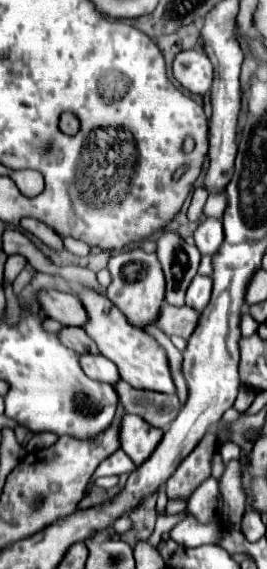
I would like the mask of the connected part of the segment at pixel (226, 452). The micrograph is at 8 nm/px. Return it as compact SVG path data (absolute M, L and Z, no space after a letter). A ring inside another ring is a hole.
M227 442L225 444L222 444L219 448L219 452L224 462L228 460L233 460L233 459L239 460L241 456L240 447L233 442Z

